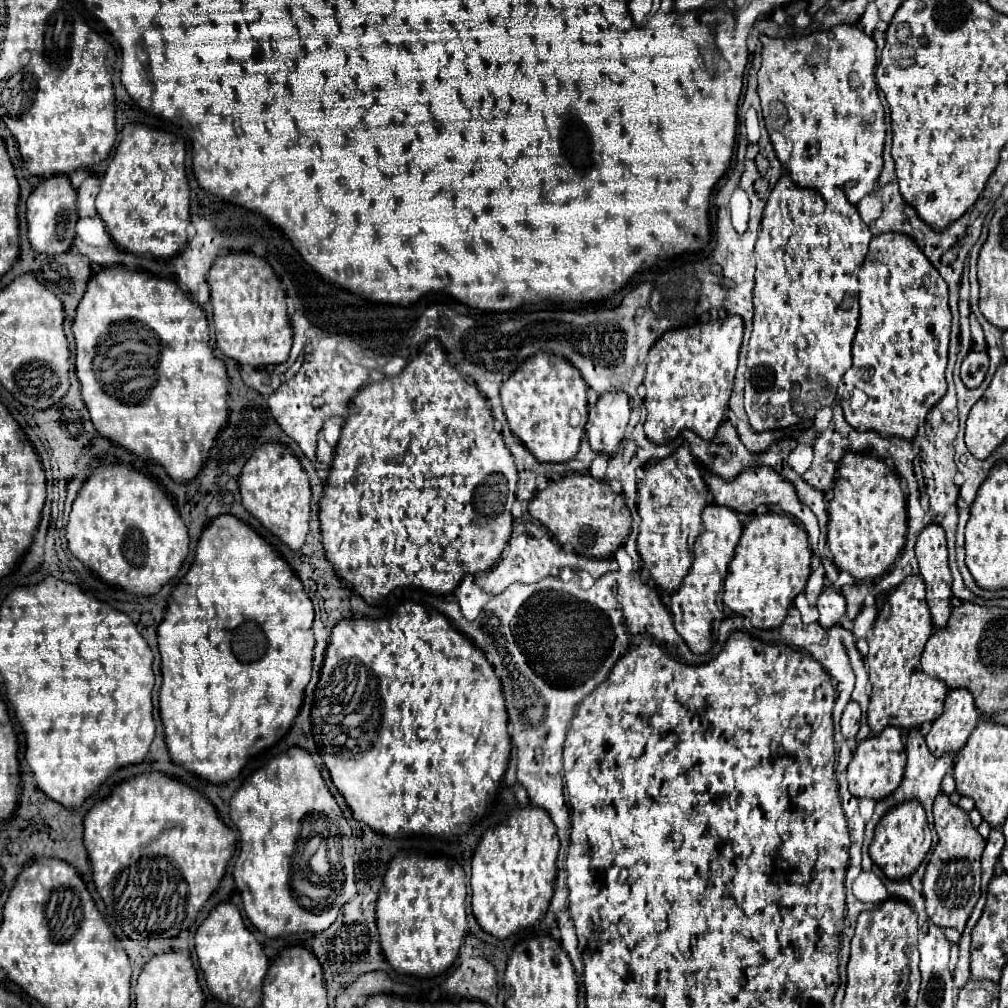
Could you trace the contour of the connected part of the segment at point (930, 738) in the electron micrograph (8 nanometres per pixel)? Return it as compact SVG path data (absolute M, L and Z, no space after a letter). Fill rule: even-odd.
M959 687L947 693L943 713L931 723L925 737L927 747L933 755L959 751L979 719L973 695L969 689Z

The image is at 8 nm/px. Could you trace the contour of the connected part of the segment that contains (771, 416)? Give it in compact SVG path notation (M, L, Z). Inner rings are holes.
M783 173L775 187L771 189L771 195L767 199L761 227L759 227L759 237L755 243L755 259L757 259L757 275L755 275L755 319L753 319L753 333L749 341L749 351L747 351L747 371L745 371L745 411L749 415L751 427L755 431L765 431L765 429L783 429L789 425L795 425L803 419L813 419L819 407L823 405L833 405L835 403L835 393L837 393L837 383L845 375L845 371L851 367L851 341L857 331L857 321L859 321L859 269L865 261L867 249L871 241L871 231L867 223L861 219L857 205L849 203L847 195L841 195L837 201L835 211L827 209L827 201L817 195L815 189L799 187L791 181L789 173Z

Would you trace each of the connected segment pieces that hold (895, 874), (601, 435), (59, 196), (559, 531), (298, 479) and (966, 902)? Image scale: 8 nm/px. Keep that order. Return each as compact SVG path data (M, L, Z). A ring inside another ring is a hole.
M907 799L891 807L881 817L881 821L875 827L869 855L873 863L877 863L885 871L885 875L889 875L889 879L903 879L903 877L909 877L919 867L929 847L931 847L931 833L929 833L929 823L925 817L925 809L921 807L917 799Z
M625 391L603 393L595 405L589 405L585 433L593 451L605 451L613 455L625 435L629 415L631 405Z
M53 175L43 179L27 199L27 225L29 225L29 243L33 251L41 253L63 253L71 247L75 239L75 223L77 223L77 205L75 205L75 189L67 175Z
M573 473L559 481L549 481L547 489L539 491L535 499L529 501L527 509L529 515L539 519L561 545L569 543L579 555L601 559L611 557L629 535L633 517L625 507L625 497L611 491L605 481L599 481L589 473Z
M263 443L245 463L239 475L239 491L243 507L261 521L271 533L299 551L309 533L311 517L311 485L301 461L291 453L289 447L281 443Z
M939 793L933 805L935 829L939 835L939 843L927 863L923 877L923 897L927 901L927 915L939 927L955 927L963 931L979 895L981 895L981 853L985 847L985 839L973 827L969 813L959 805L951 803L947 793Z

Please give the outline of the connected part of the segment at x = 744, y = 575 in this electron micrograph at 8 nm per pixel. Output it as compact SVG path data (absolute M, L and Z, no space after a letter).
M763 513L753 515L743 527L743 535L729 563L725 579L725 605L743 617L747 617L753 627L773 629L779 627L793 605L793 599L805 589L811 549L807 533L785 513Z

